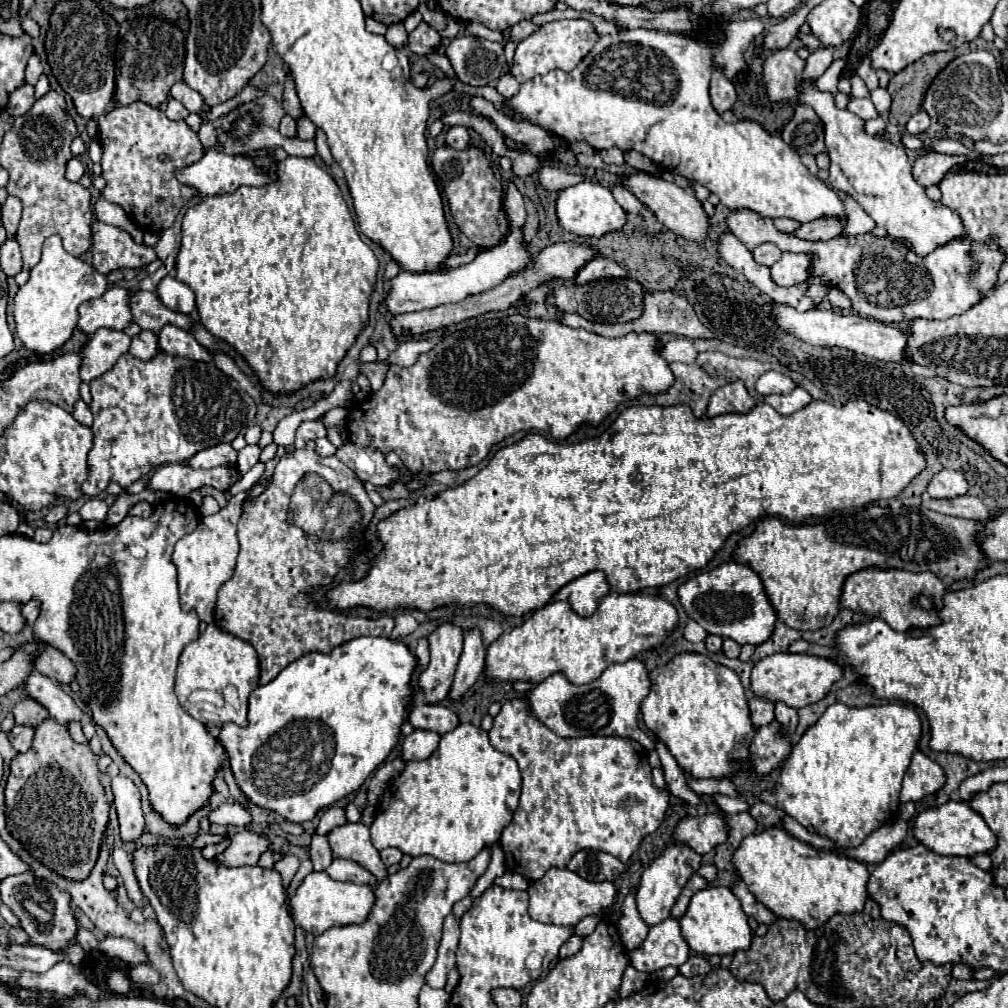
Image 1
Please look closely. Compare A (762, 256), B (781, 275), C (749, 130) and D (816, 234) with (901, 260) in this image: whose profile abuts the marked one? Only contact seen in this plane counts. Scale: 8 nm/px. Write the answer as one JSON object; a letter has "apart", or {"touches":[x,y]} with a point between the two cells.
{"A":{"touches":[768,242]},"B":{"touches":[804,254]},"C":{"touches":[754,212]},"D":{"touches":[815,240]}}

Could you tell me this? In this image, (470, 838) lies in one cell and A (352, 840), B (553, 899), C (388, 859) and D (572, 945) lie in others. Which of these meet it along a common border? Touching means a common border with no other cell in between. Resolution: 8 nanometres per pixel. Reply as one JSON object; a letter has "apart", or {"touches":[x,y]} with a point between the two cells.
{"A":{"touches":[371,840]},"B":"apart","C":{"touches":[393,847]},"D":"apart"}

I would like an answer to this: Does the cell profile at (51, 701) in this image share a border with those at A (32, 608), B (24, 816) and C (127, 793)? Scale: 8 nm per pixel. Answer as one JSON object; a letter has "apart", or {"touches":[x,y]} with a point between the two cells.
{"A":"apart","B":{"touches":[58,721]},"C":"apart"}

